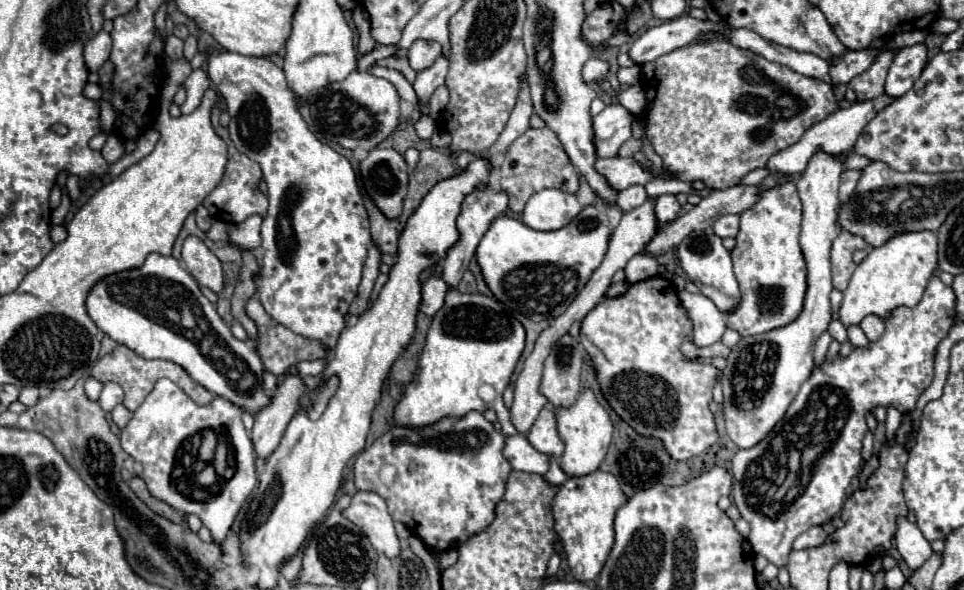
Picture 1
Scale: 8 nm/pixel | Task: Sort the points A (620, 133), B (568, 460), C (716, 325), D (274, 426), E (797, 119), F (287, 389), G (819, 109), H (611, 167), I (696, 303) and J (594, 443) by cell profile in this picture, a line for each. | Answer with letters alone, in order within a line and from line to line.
A
B J
C I
D F
E G
H

